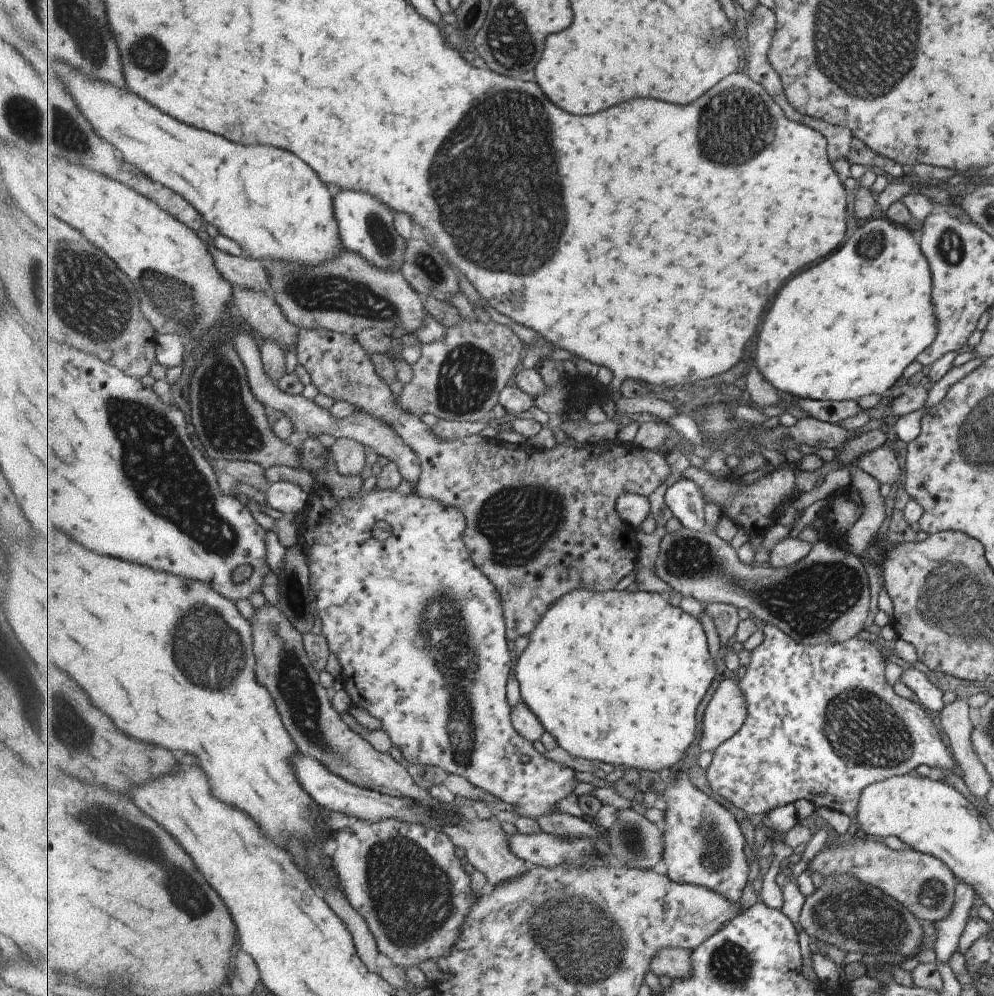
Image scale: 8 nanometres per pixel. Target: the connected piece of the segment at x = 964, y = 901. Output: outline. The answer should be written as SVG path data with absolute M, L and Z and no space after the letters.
M959 882L956 887L954 906L950 914L938 922L933 922L936 927L936 962L948 964L952 955L958 949L959 937L967 926L972 910L975 908L974 888L970 884Z

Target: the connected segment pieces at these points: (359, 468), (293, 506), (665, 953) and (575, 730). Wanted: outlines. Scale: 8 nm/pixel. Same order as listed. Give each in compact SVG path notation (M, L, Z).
M336 438L336 443L331 448L338 462L338 470L343 476L361 476L366 470L366 453L369 448L360 440Z
M277 481L266 491L268 505L291 517L296 513L309 509L310 496L300 484Z
M683 947L662 950L656 958L652 969L655 975L667 976L670 980L680 980L692 976L692 954L694 951Z
M580 588L566 594L562 600L554 602L546 612L538 628L529 635L530 643L518 658L515 666L515 676L520 682L523 691L523 700L530 709L542 720L548 733L551 733L568 753L577 759L589 759L593 762L604 762L613 765L629 766L630 769L660 772L661 770L676 766L700 732L700 718L698 710L708 696L716 676L718 664L710 652L708 634L702 622L682 610L680 606L673 606L669 597L664 594L654 594L646 591L630 592L629 590L597 590L596 588Z

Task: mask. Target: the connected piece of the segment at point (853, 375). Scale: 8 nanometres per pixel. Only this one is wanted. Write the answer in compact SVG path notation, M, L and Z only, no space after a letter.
M886 218L868 220L856 228L856 232L850 236L850 240L838 252L834 252L834 256L828 256L826 260L822 260L822 264L816 264L814 268L808 268L806 272L802 272L802 276L796 276L782 290L782 296L776 300L774 308L770 310L770 316L766 320L766 328L762 328L760 352L758 352L758 360L755 362L756 367L767 382L770 382L774 388L781 392L793 395L796 399L802 401L808 399L818 404L857 401L858 398L864 398L864 396L871 394L882 395L890 390L895 382L899 381L906 367L916 361L916 358L930 347L930 344L936 339L936 332L938 332L938 320L934 316L934 304L932 304L932 296L930 296L932 278L928 260L922 254L922 250L912 234L913 232L904 226L892 224Z

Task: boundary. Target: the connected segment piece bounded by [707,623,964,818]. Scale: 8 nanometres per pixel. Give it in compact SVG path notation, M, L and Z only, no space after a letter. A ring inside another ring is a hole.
M766 623L762 627L764 632L764 641L752 651L752 659L747 667L747 673L740 680L742 690L746 692L744 696L748 698L748 720L743 728L726 743L722 744L715 751L715 758L712 767L707 772L708 780L711 787L718 794L727 798L738 808L751 814L771 814L778 808L789 806L805 799L812 802L815 808L824 806L830 810L836 810L844 813L852 818L858 814L858 800L862 790L876 782L893 778L894 776L903 776L909 774L910 771L924 764L930 766L934 776L947 783L946 776L942 776L942 770L954 772L958 778L964 777L963 770L959 764L953 759L951 749L946 744L946 739L939 727L939 723L933 714L928 713L917 701L904 699L898 696L893 690L893 686L886 684L884 680L884 668L886 661L882 658L880 650L871 644L867 637L854 637L853 639L840 642L838 644L816 644L816 646L806 646L806 644L798 644L789 633L786 633L776 624Z

